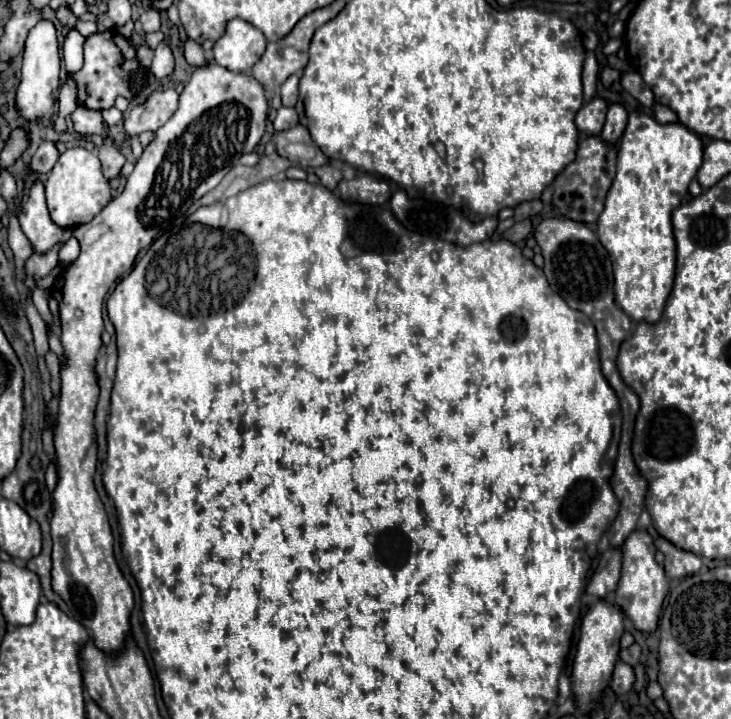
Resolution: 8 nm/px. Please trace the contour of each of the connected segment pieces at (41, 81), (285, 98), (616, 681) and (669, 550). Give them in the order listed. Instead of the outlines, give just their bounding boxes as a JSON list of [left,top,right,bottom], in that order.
[[16,21,60,123],[282,73,300,107],[610,661,634,695],[654,537,702,579]]

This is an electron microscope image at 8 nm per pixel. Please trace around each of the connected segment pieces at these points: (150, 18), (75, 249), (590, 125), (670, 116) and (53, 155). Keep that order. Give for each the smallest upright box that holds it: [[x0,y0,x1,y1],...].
[[140,9,160,33],[60,237,80,261],[576,97,606,135],[652,103,679,124],[28,141,60,177]]

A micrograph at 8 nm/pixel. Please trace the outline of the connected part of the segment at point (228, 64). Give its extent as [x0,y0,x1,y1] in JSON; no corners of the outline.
[214,19,266,73]

